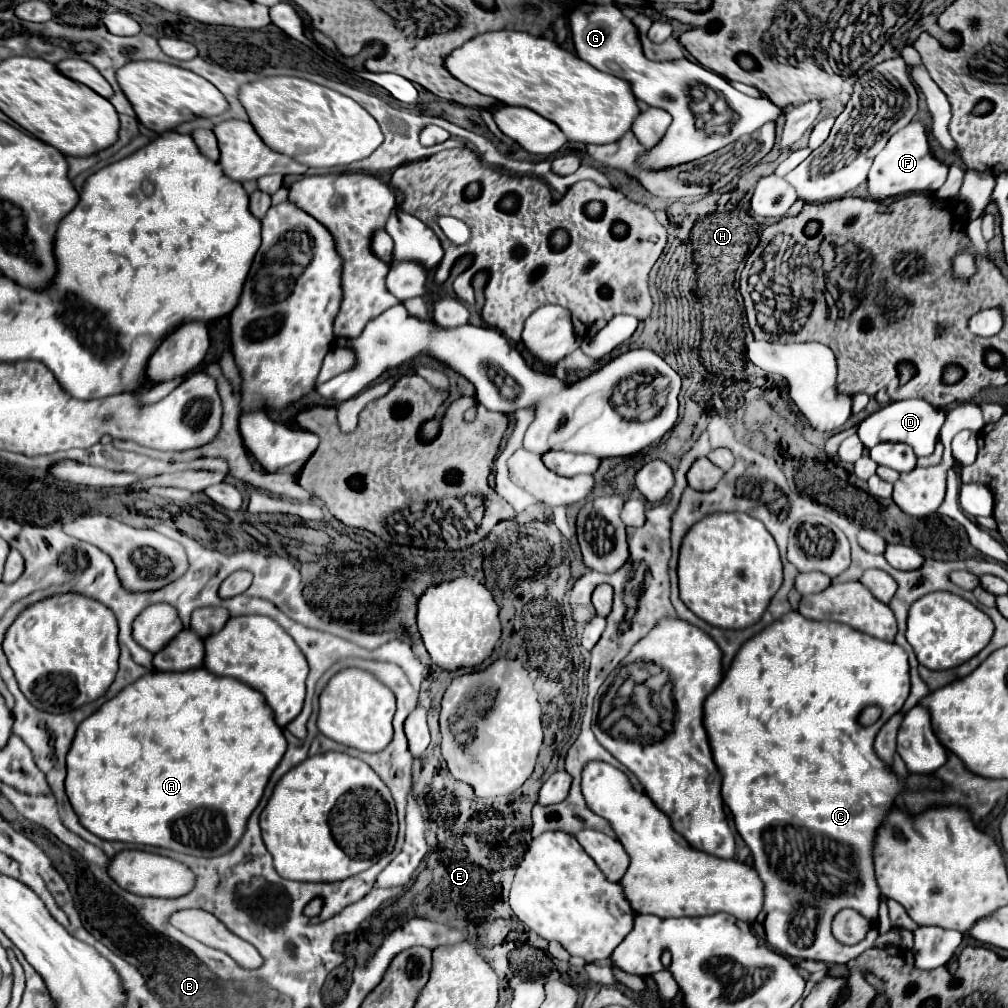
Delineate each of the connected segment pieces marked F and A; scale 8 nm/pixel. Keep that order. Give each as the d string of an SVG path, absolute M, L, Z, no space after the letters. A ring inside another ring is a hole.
M911 121L897 131L885 149L875 157L867 175L867 193L873 201L885 201L905 193L935 193L947 179L947 165L933 157L927 141L925 127L919 121Z
M205 667L201 671L185 671L185 675L165 675L159 671L151 671L141 679L137 679L135 683L127 685L121 693L117 693L111 701L107 701L97 713L93 713L81 723L67 757L65 789L83 827L101 839L143 843L153 847L175 847L177 853L187 853L195 857L219 857L233 851L233 847L237 847L239 839L245 833L247 819L259 805L267 781L275 771L275 767L279 765L279 761L283 759L285 749L287 749L287 741L283 737L283 729L273 719L273 711L269 711L265 697L259 691L253 691L249 685L243 685L241 681L229 677L217 677L209 673Z

